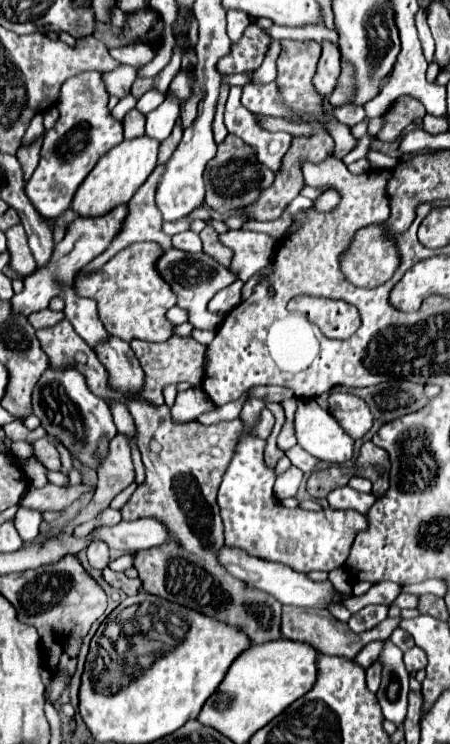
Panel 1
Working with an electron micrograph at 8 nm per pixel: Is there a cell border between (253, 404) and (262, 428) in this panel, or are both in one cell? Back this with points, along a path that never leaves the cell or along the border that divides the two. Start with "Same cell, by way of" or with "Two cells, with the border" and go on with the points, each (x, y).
Two cells, with the border (248, 429), (250, 429), (251, 426), (254, 426), (258, 422), (261, 410), (267, 408)

